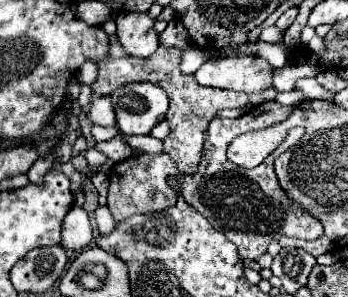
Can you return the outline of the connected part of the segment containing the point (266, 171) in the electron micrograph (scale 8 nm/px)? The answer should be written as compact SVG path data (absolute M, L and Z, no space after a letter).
M263 102L239 118L211 120L207 142L203 148L203 158L197 172L191 176L179 176L183 200L189 206L193 206L199 214L203 214L217 230L221 230L237 246L239 256L243 260L247 258L257 260L261 254L267 252L269 242L279 240L279 236L295 236L303 240L313 240L323 234L321 222L313 218L307 210L303 210L301 204L293 204L291 198L283 194L283 188L277 182L273 164L269 164L271 158L277 158L283 150L287 150L285 146L293 146L291 138L287 138L275 152L271 152L263 160L263 164L259 164L253 170L239 168L233 162L229 162L225 156L225 150L235 137L248 131L275 126L283 122L291 114L291 110L293 110L291 106L283 106L279 102Z

